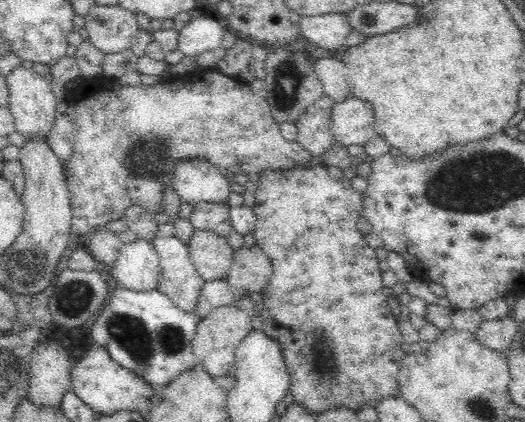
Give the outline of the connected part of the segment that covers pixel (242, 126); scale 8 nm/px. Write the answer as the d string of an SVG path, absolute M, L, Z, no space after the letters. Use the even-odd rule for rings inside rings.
M206 67L194 69L192 72L184 73L179 77L175 77L170 81L161 81L159 84L144 85L142 83L137 86L123 86L118 79L98 77L96 81L92 79L90 83L82 83L80 89L73 88L68 92L67 99L67 114L74 124L73 145L74 151L66 161L64 169L64 178L68 185L70 193L70 205L72 209L72 229L70 233L76 235L85 235L88 232L93 232L98 228L104 228L105 225L113 220L121 219L125 215L126 209L130 205L138 205L143 207L148 212L159 213L163 212L162 194L164 187L172 187L172 176L174 175L174 165L176 161L186 161L186 159L206 159L209 163L216 165L216 168L230 180L234 174L250 174L260 173L268 169L288 170L293 168L301 168L306 162L314 160L313 156L303 149L297 140L288 141L282 136L281 129L278 123L272 119L270 108L266 98L260 98L250 90L249 83L232 76L226 75L216 67Z

